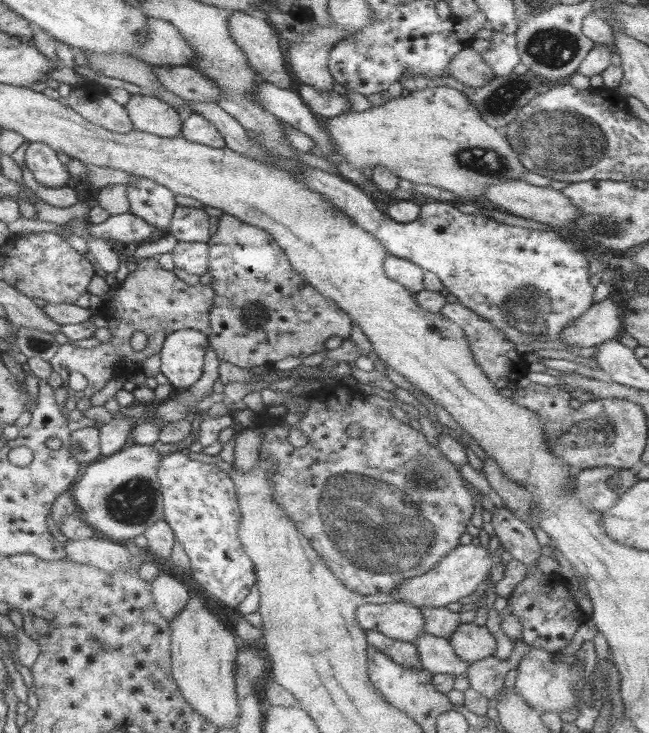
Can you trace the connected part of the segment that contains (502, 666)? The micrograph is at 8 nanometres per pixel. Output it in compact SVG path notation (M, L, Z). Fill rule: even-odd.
M520 640L506 661L489 656L484 660L469 663L465 675L468 677L470 686L490 700L492 705L496 704L501 690L505 688L504 677L510 670L518 668L520 659L528 652L529 648L530 645Z

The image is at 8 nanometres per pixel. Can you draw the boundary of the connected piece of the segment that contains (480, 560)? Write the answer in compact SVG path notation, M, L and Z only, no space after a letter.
M472 543L467 545L458 545L453 548L444 558L440 559L440 562L431 568L428 572L421 574L420 576L415 576L402 582L397 586L397 590L393 592L395 598L398 600L403 600L404 603L410 603L411 605L417 607L445 607L450 602L456 602L464 596L470 596L474 594L476 589L484 586L484 582L490 577L490 569L494 566L495 555L491 555L486 547L482 545L474 545Z

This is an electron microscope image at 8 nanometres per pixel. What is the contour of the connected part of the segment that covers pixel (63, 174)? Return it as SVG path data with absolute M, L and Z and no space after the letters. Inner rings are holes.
M45 143L28 144L24 166L32 171L36 182L50 188L66 186L70 176L57 152Z

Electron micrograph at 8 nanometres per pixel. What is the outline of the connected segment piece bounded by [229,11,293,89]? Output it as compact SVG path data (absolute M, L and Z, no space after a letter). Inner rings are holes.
M230 11L229 31L234 42L245 52L247 63L260 76L261 80L275 84L278 88L292 88L293 82L288 76L276 32L268 20L265 21L240 11Z

